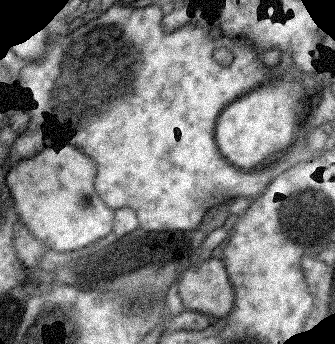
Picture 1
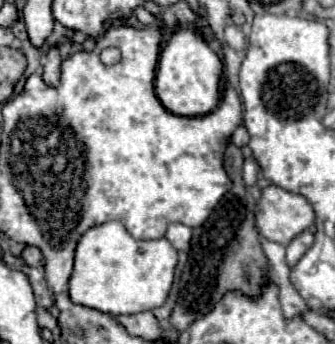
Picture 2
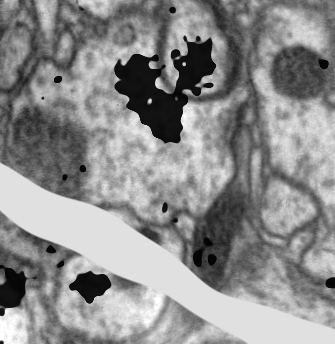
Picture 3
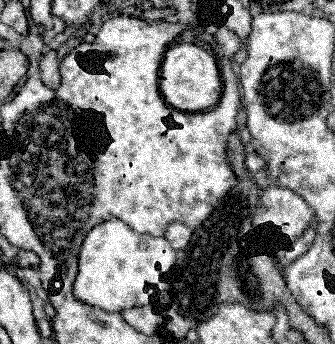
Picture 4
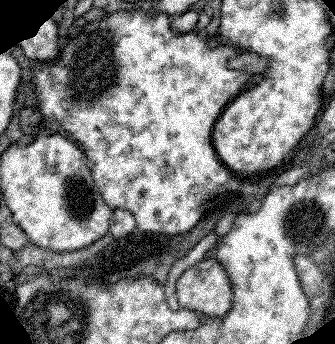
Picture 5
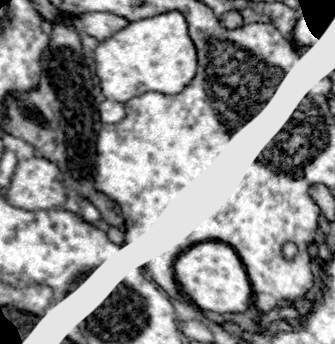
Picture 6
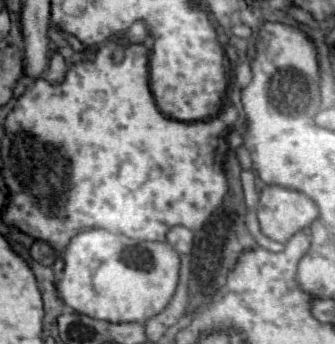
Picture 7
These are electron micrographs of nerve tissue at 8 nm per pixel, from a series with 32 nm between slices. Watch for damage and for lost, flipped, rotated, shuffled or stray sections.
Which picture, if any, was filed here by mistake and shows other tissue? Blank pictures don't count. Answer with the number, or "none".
none

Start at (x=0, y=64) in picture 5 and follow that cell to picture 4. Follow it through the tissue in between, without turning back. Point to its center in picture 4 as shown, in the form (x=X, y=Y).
(x=2, y=299)

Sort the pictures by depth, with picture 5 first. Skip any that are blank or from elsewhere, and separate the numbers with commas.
5, 7, 3, 1, 2, 6, 4

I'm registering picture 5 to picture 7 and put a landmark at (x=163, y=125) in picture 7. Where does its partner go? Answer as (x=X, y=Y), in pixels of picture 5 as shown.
(x=203, y=140)

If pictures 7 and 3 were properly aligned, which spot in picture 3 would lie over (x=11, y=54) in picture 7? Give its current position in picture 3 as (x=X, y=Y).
(x=21, y=34)

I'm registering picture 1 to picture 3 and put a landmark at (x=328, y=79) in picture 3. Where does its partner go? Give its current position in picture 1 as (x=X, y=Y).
(x=319, y=244)

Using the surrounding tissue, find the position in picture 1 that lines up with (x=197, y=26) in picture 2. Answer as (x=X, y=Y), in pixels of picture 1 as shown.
(x=300, y=104)

